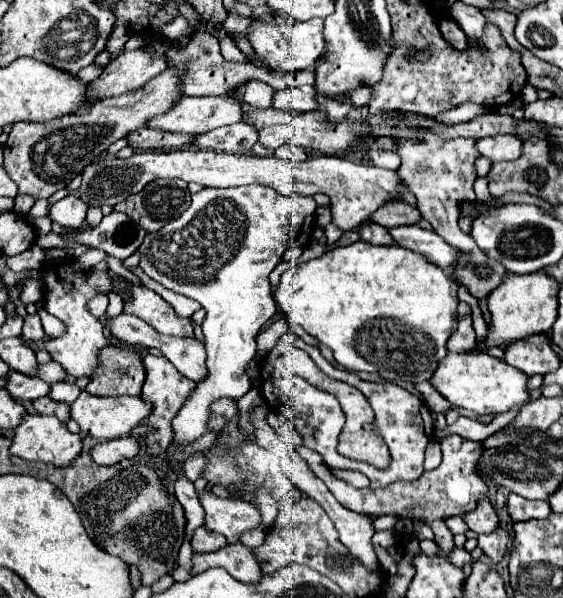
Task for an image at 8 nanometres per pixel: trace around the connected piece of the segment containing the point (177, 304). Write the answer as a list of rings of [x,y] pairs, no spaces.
[[[134,267],[132,273],[134,273],[138,279],[142,279],[142,283],[144,283],[148,289],[156,291],[162,299],[166,299],[170,305],[174,305],[174,309],[176,309],[178,315],[182,315],[182,317],[192,317],[192,313],[200,309],[200,305],[198,305],[196,301],[192,301],[192,299],[188,299],[188,297],[182,297],[182,295],[178,295],[178,293],[174,293],[174,291],[168,291],[166,287],[162,287],[160,283],[156,283],[156,281],[150,279],[148,275],[144,275],[144,271],[140,271],[140,267]]]

